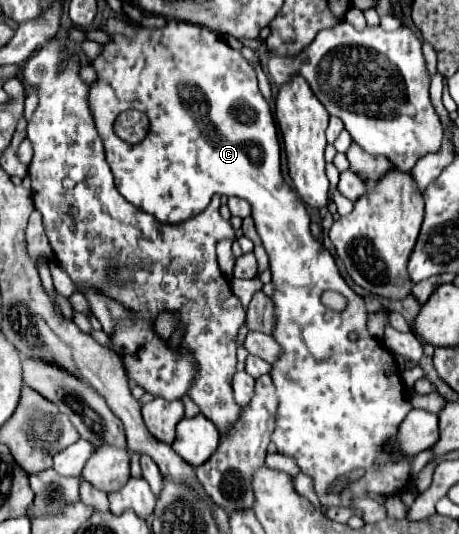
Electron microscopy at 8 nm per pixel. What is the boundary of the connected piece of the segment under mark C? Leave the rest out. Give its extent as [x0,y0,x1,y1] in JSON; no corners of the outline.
[89,19,413,507]

